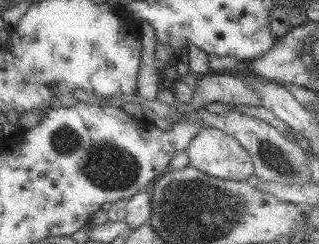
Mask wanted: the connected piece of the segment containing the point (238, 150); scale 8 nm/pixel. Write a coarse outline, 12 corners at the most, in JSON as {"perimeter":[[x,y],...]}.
{"perimeter":[[207,126],[187,150],[193,167],[225,180],[254,176],[251,154]]}

